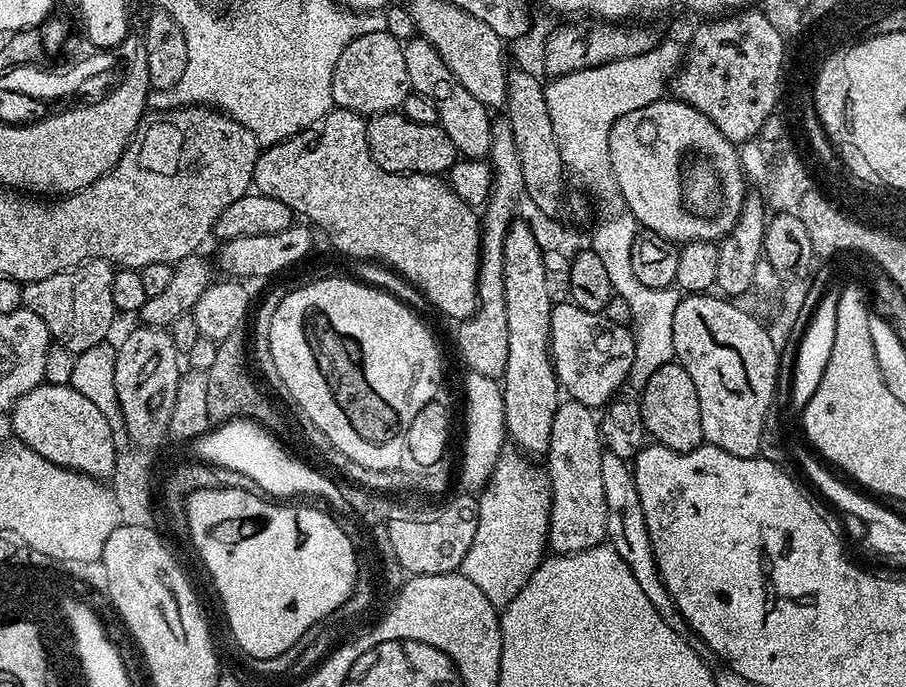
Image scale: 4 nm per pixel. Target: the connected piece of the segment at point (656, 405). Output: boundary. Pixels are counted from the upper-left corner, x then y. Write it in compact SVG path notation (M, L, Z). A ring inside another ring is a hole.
M678 362L661 366L651 375L639 393L638 403L644 431L655 443L675 452L689 452L705 443L698 390L694 390L690 374Z

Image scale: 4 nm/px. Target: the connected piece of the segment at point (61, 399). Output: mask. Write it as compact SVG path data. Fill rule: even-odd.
M39 384L12 407L11 435L30 450L42 454L50 463L83 472L93 480L107 481L113 475L118 455L117 437L105 414L84 398L72 385Z

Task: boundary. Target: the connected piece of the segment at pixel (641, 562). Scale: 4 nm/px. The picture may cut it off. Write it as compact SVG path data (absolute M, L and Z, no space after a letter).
M605 451L602 454L602 487L606 493L606 540L622 557L622 562L630 566L630 574L634 574L638 586L646 593L646 599L662 614L666 626L670 630L681 634L689 631L688 623L676 611L676 604L672 600L666 582L660 577L660 571L654 558L654 550L650 542L650 530L646 530L646 514L642 510L642 498L638 498L638 486L633 469L629 461L618 458L617 454Z

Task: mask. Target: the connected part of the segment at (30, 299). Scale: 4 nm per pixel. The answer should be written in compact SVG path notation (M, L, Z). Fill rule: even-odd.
M83 260L78 266L50 274L50 278L23 285L23 307L34 310L51 330L55 343L73 354L105 343L108 331L118 319L112 293L113 265L107 260Z

